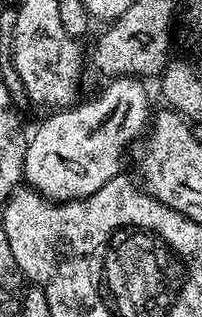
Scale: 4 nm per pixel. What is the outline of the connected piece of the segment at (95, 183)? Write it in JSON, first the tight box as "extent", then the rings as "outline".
{"extent":[24,76,154,202],"outline":[[[118,76],[109,79],[105,84],[108,85],[93,100],[53,111],[52,117],[42,121],[37,126],[36,133],[28,136],[28,149],[24,159],[24,180],[27,187],[37,192],[39,196],[57,202],[81,200],[94,194],[94,190],[102,190],[102,186],[106,186],[110,178],[121,175],[120,159],[124,156],[124,147],[149,127],[154,115],[154,107],[152,108],[151,102],[148,101],[148,92],[144,89],[143,79]]]}

